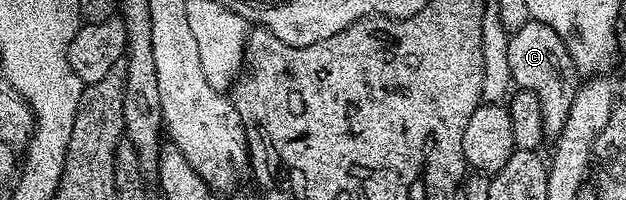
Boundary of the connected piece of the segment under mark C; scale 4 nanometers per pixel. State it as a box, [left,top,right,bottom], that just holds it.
[507,19,581,137]

